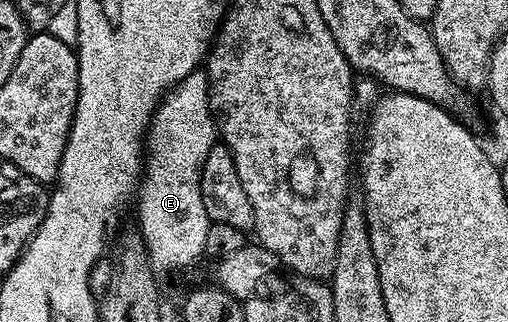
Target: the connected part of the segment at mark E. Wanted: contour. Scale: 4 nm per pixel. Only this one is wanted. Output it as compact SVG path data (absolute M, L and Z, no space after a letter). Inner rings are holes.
M197 68L190 76L165 93L152 115L146 135L146 157L142 162L142 177L138 187L140 198L140 227L138 233L144 240L144 248L148 251L148 264L157 279L164 280L175 270L183 266L192 266L196 258L205 257L204 245L210 219L206 212L206 204L202 204L202 164L206 164L206 156L210 156L210 148L217 145L218 126L214 121L212 100L208 96L207 69Z

